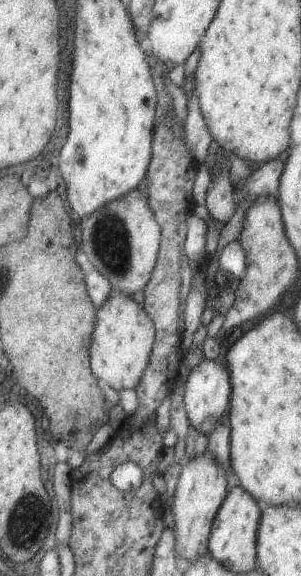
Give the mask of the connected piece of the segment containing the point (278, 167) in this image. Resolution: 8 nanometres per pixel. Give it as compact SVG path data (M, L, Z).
M276 159L263 163L258 169L250 171L246 179L238 181L233 186L234 205L238 207L248 195L257 198L266 197L266 195L277 197L282 167L283 163Z

